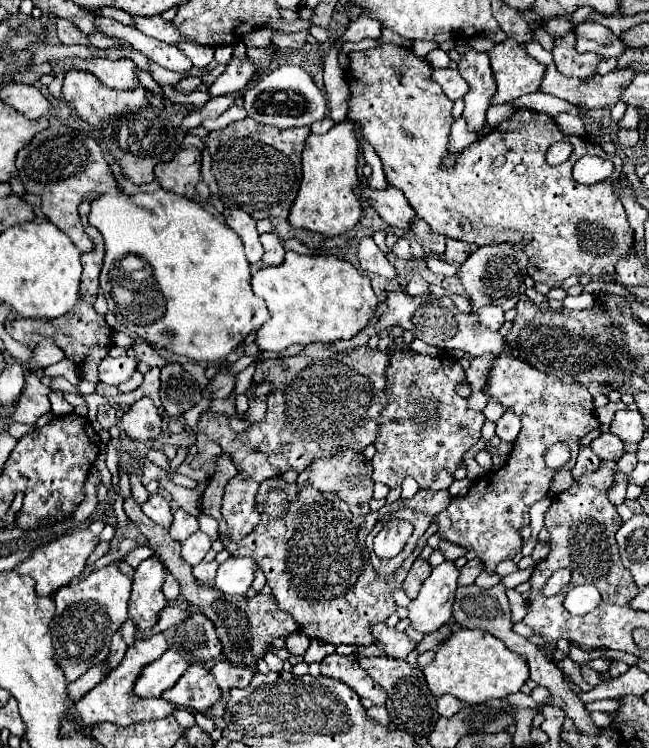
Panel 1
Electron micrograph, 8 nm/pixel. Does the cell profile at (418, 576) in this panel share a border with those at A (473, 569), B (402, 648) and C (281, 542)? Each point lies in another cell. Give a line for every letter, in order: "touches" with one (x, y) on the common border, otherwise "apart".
A: apart
B: apart
C: touches (408, 572)

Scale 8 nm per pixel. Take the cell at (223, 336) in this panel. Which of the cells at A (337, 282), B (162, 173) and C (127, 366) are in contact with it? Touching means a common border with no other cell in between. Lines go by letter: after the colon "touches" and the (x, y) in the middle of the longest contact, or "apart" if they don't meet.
A: touches (262, 299)
B: touches (175, 193)
C: apart

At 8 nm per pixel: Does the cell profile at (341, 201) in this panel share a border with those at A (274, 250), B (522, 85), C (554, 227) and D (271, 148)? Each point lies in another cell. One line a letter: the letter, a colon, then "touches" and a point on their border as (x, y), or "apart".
A: apart
B: apart
C: touches (357, 122)
D: touches (297, 195)

